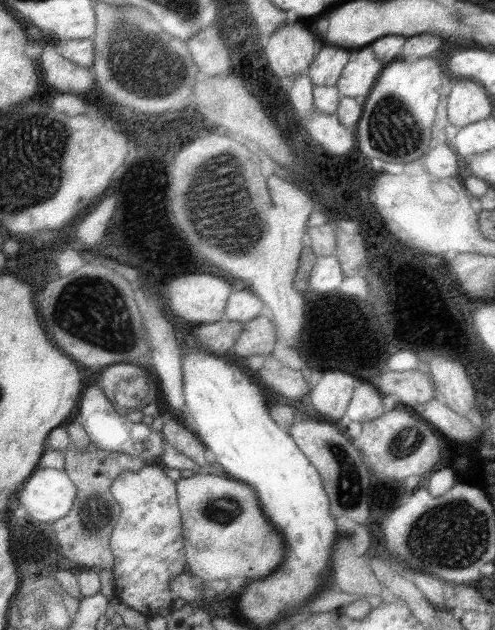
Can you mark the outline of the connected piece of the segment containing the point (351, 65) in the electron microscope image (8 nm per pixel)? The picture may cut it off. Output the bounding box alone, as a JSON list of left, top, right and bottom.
[337,45,387,105]

